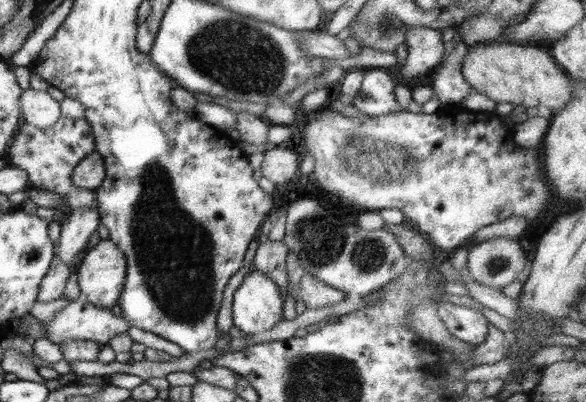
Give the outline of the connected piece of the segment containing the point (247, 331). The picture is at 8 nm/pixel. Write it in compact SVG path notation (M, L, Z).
M258 270L247 277L233 295L231 318L245 336L272 329L283 318L284 290Z

